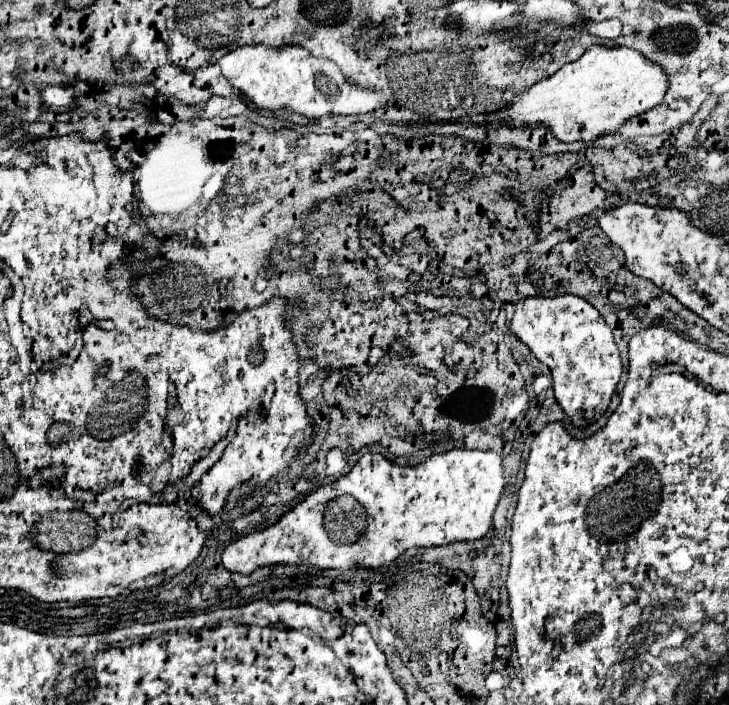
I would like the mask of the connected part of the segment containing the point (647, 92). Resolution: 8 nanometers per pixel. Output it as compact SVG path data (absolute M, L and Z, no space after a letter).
M591 46L579 60L565 64L547 80L515 96L513 104L489 114L487 122L535 126L545 124L563 142L595 140L615 132L625 120L661 104L669 88L669 76L659 64L627 46Z

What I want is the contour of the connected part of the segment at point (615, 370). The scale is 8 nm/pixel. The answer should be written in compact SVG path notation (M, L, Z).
M563 294L563 296L527 296L515 304L515 312L511 318L511 330L513 334L525 342L531 352L549 366L553 374L553 390L555 398L561 404L561 408L571 416L571 422L575 426L587 426L599 418L615 392L615 386L621 378L621 356L617 350L617 344L613 340L613 332L603 320L603 316L591 306L585 298L575 294Z

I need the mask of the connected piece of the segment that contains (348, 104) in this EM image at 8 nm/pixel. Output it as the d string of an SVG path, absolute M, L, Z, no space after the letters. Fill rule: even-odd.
M265 44L235 48L219 60L219 66L235 92L247 94L257 108L287 108L303 114L309 120L329 114L367 114L385 104L383 94L347 84L333 60L317 58L297 44L285 44L279 48L271 48Z

